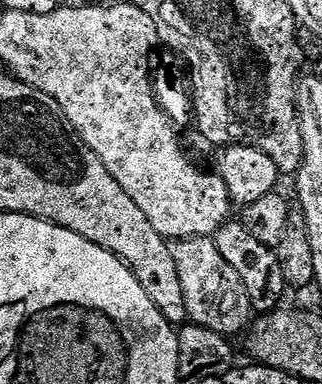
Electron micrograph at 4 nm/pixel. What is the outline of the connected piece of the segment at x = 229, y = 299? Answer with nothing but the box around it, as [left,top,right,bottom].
[171,238,254,337]

